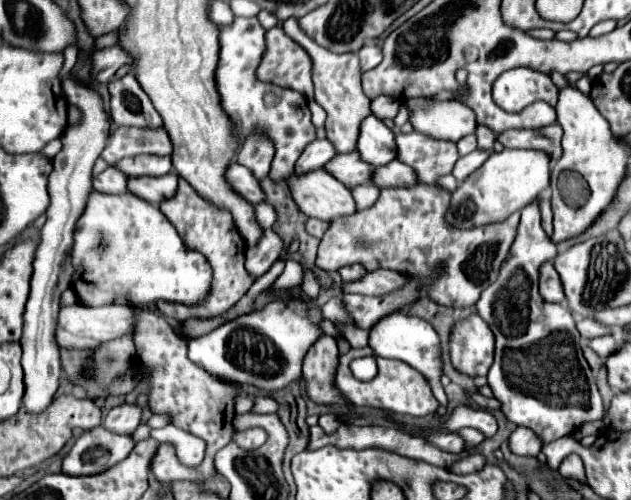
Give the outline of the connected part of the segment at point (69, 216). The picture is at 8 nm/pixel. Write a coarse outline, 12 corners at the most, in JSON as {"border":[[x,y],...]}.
{"border":[[62,81],[80,121],[62,135],[20,337],[24,407],[62,375],[56,325],[74,225],[112,121],[102,95]]}

